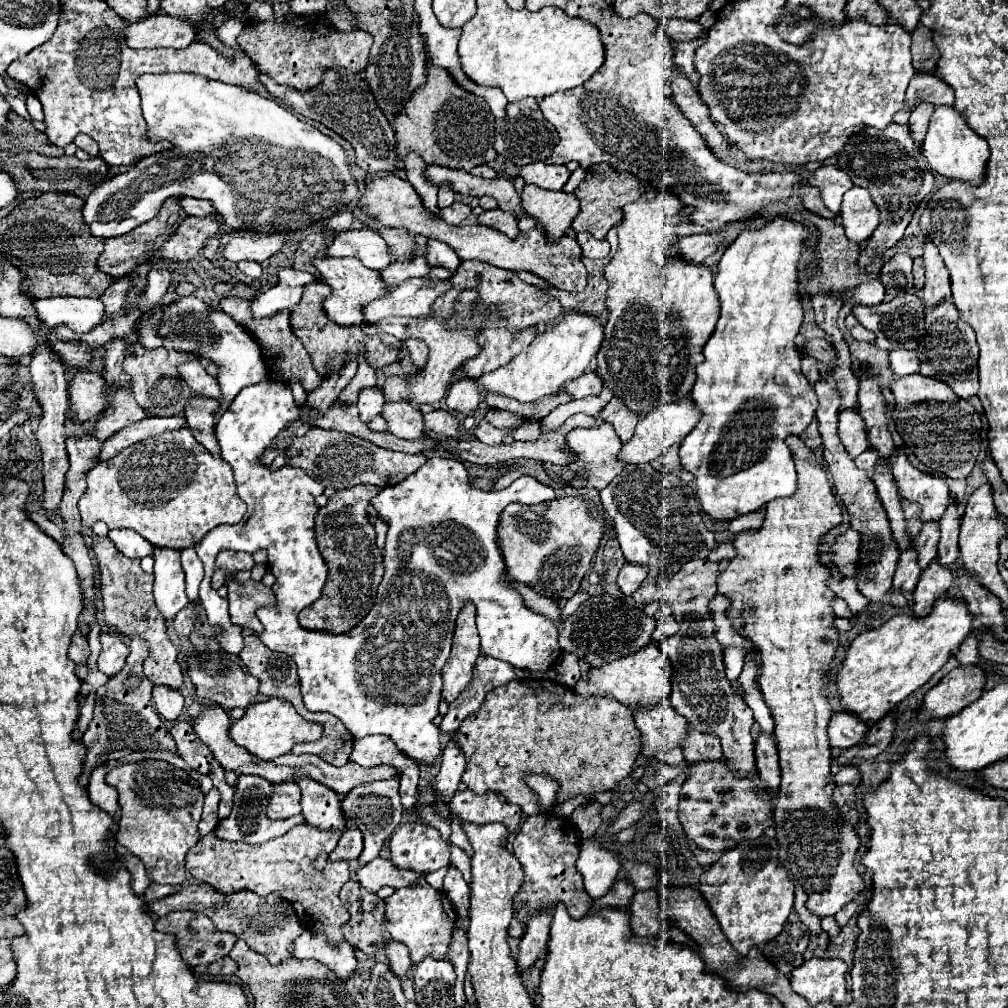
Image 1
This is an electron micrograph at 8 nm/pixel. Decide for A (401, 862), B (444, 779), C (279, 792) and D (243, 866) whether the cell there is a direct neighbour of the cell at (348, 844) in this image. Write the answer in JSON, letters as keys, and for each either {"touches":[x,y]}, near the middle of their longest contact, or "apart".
{"A":"apart","B":"apart","C":"apart","D":{"touches":[337,842]}}

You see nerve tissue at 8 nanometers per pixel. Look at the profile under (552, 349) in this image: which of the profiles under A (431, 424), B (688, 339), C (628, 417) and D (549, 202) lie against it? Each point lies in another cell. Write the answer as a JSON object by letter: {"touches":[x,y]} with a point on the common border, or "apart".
{"A":{"touches":[452,412]},"B":{"touches":[601,341]},"C":"apart","D":"apart"}

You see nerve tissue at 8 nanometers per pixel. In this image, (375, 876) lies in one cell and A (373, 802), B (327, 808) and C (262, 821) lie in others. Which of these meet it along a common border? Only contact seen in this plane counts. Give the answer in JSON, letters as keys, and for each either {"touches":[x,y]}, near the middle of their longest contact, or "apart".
{"A":{"touches":[369,861]},"B":"apart","C":"apart"}

